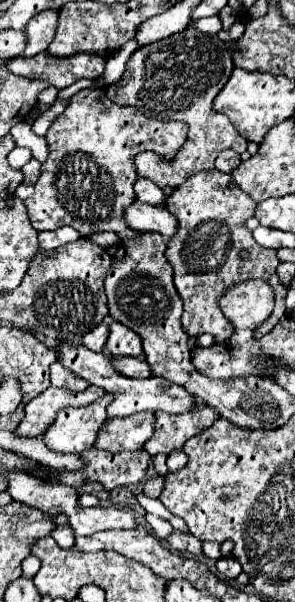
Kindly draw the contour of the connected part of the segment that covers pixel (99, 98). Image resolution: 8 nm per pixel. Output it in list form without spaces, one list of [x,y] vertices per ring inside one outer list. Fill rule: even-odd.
[[[81,89],[69,99],[67,109],[53,121],[45,139],[49,145],[49,157],[41,167],[41,175],[35,183],[35,193],[25,201],[31,225],[37,231],[71,225],[81,235],[93,231],[115,231],[125,239],[137,235],[137,231],[123,223],[123,209],[135,199],[133,183],[137,179],[137,171],[133,157],[141,151],[155,151],[161,157],[171,159],[187,139],[187,125],[181,121],[157,121],[143,115],[135,107],[117,105],[105,95],[103,89]]]

